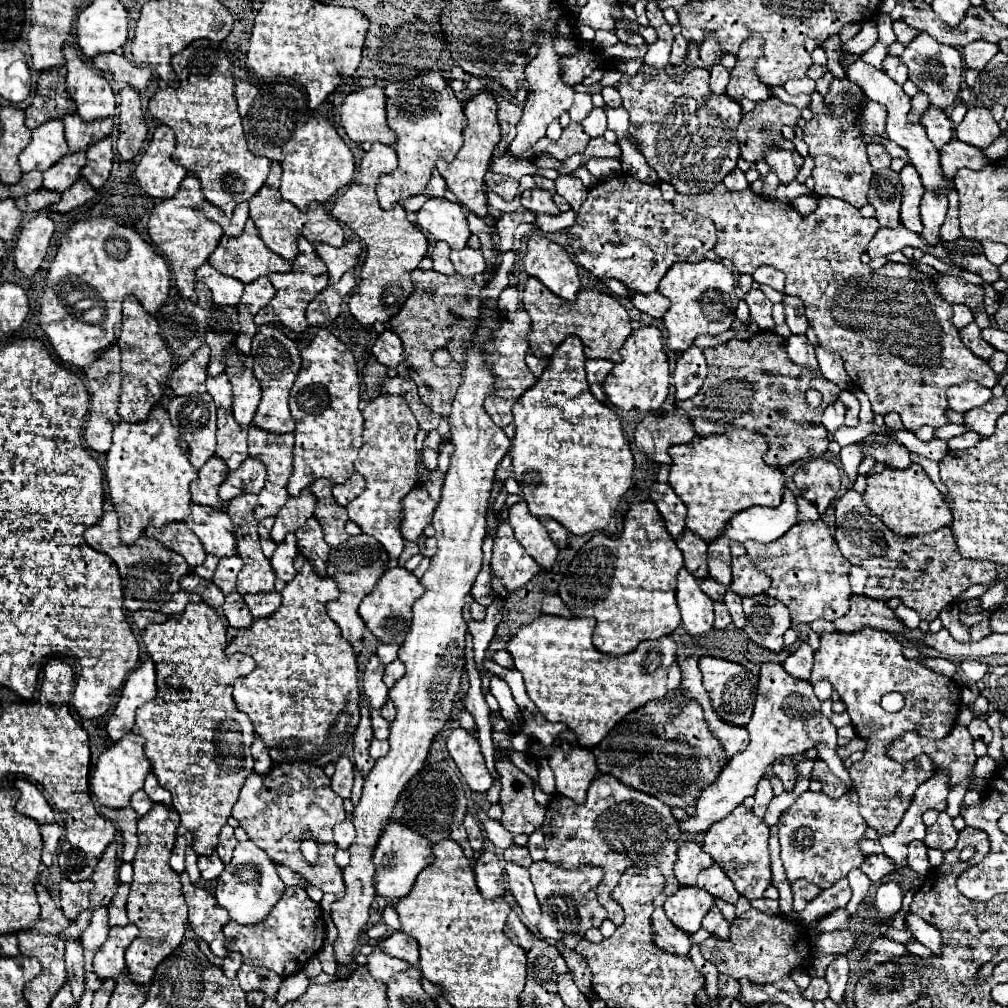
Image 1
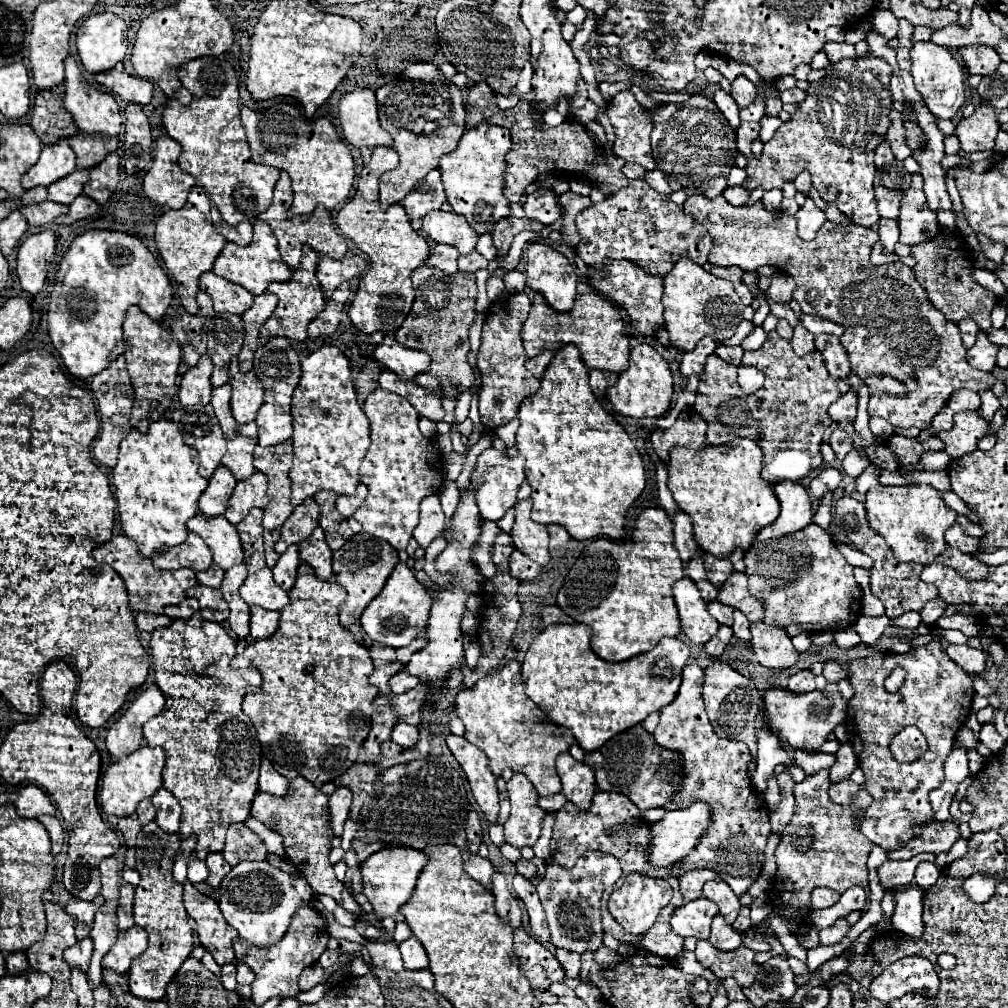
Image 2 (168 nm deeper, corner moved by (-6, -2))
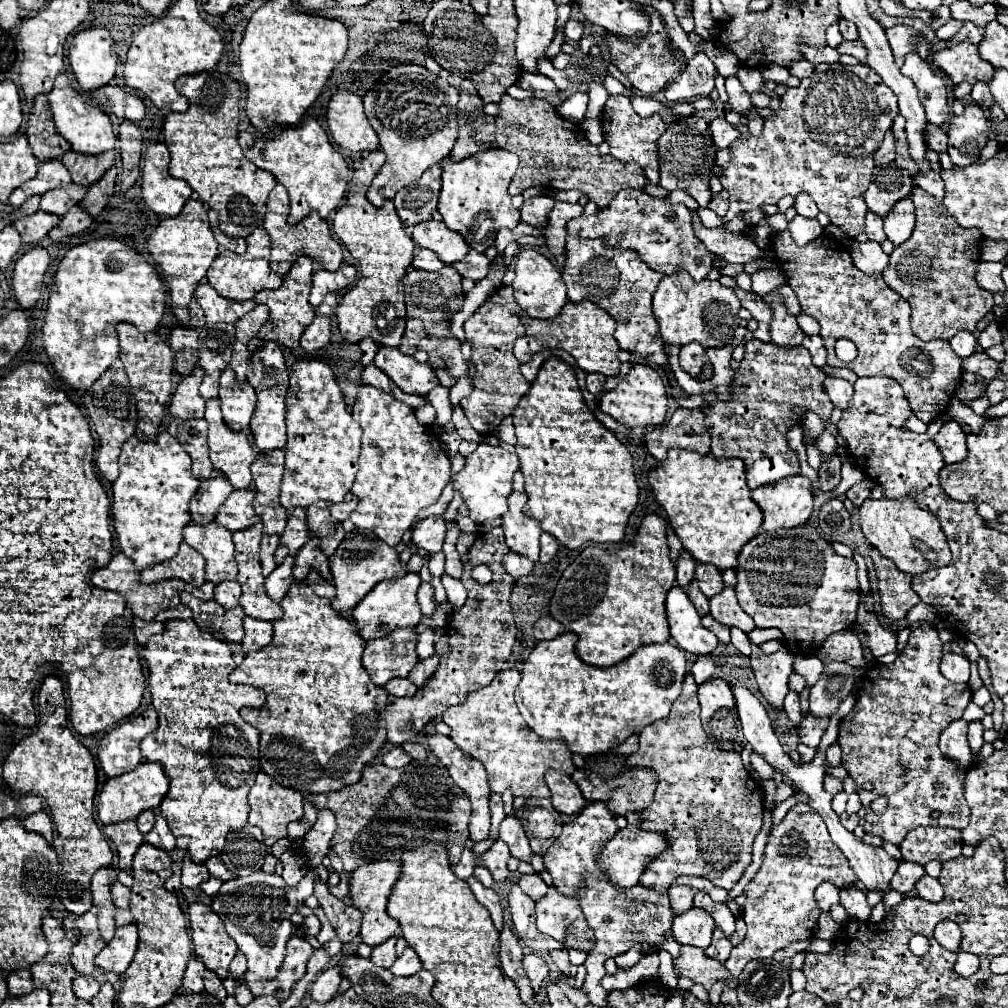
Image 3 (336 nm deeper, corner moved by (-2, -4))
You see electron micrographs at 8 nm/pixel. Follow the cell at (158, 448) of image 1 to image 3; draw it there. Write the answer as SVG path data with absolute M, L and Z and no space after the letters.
M159 431L155 441L141 441L135 435L125 441L119 455L119 477L113 483L111 515L119 549L133 559L137 571L167 561L177 553L183 541L181 531L191 521L189 503L197 487L199 479L191 475L191 459L169 431Z

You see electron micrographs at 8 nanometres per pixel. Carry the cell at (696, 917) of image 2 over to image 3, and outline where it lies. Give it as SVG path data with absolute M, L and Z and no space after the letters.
M697 907L689 909L687 913L681 913L673 919L673 939L681 945L695 945L701 949L707 949L711 943L715 923L713 917L707 911L701 911Z

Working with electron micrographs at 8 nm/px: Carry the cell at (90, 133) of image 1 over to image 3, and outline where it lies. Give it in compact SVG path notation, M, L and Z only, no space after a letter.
M67 151L61 161L69 169L73 183L89 187L115 163L115 151L105 151L105 155L81 155L77 151Z

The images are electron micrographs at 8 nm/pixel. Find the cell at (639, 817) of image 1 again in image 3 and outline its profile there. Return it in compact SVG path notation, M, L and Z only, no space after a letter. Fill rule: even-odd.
M589 803L571 823L563 825L561 835L553 841L553 845L543 855L545 869L551 873L555 887L563 895L573 895L581 889L581 909L589 923L589 927L595 931L597 943L587 953L587 979L583 983L583 989L587 991L591 1003L599 1007L607 1007L607 991L599 985L605 971L605 959L621 955L629 949L637 949L639 953L647 955L657 949L661 949L663 941L667 939L667 933L671 931L673 921L673 909L669 907L669 895L653 891L651 887L641 887L639 883L631 889L617 891L613 883L605 879L605 871L601 871L601 863L597 863L597 855L605 849L605 843L613 839L613 835L619 831L615 823L615 815L605 807L605 803ZM639 899L639 905L635 907L635 913L631 921L623 921L623 901Z

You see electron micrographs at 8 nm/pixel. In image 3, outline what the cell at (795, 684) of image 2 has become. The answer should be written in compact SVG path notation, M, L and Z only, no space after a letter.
M789 691L787 697L785 697L785 713L789 717L789 721L793 725L799 725L801 723L801 707L799 707L799 693L797 691Z

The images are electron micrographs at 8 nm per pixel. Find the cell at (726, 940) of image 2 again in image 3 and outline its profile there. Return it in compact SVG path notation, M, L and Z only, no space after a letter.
M715 927L715 931L713 931L713 941L711 941L711 945L705 949L705 953L707 953L709 957L715 957L715 959L719 959L719 961L725 961L725 959L729 957L731 949L733 949L731 941L725 937L725 933L723 933L719 927Z

